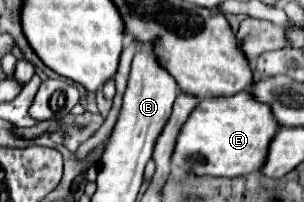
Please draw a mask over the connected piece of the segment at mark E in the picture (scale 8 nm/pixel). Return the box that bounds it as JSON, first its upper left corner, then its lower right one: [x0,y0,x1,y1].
[171,91,279,177]

